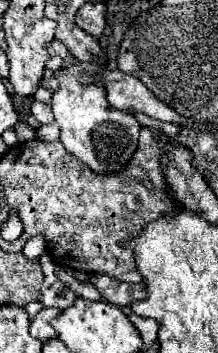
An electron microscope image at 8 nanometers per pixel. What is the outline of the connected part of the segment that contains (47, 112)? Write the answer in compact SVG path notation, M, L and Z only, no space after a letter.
M32 102L30 104L30 112L32 116L36 118L40 123L50 124L54 122L54 116L52 116L52 108L48 104L42 104L42 102Z

